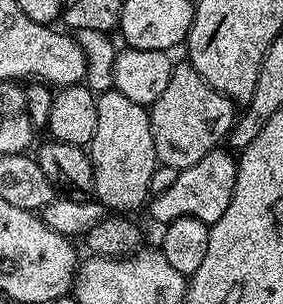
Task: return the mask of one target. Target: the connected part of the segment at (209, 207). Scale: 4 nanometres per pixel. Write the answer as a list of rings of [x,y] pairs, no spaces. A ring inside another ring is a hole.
[[[219,147],[208,151],[200,163],[192,163],[192,167],[178,170],[176,183],[168,187],[168,191],[153,194],[148,201],[148,210],[159,223],[175,221],[181,217],[195,217],[206,225],[214,225],[228,203],[232,203],[232,191],[236,191],[236,175],[238,163],[235,154],[229,148]]]

